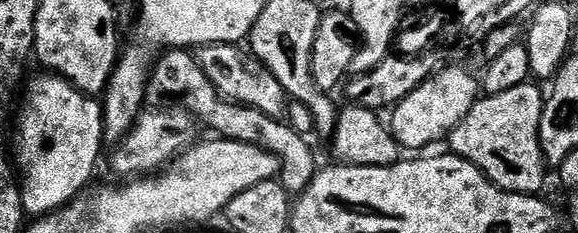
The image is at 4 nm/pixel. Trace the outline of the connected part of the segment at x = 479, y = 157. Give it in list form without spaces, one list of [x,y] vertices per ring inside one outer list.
[[[534,81],[522,82],[509,92],[480,97],[449,136],[450,153],[472,162],[495,186],[514,194],[538,195],[543,186],[545,159],[539,143],[539,129],[545,101]]]

